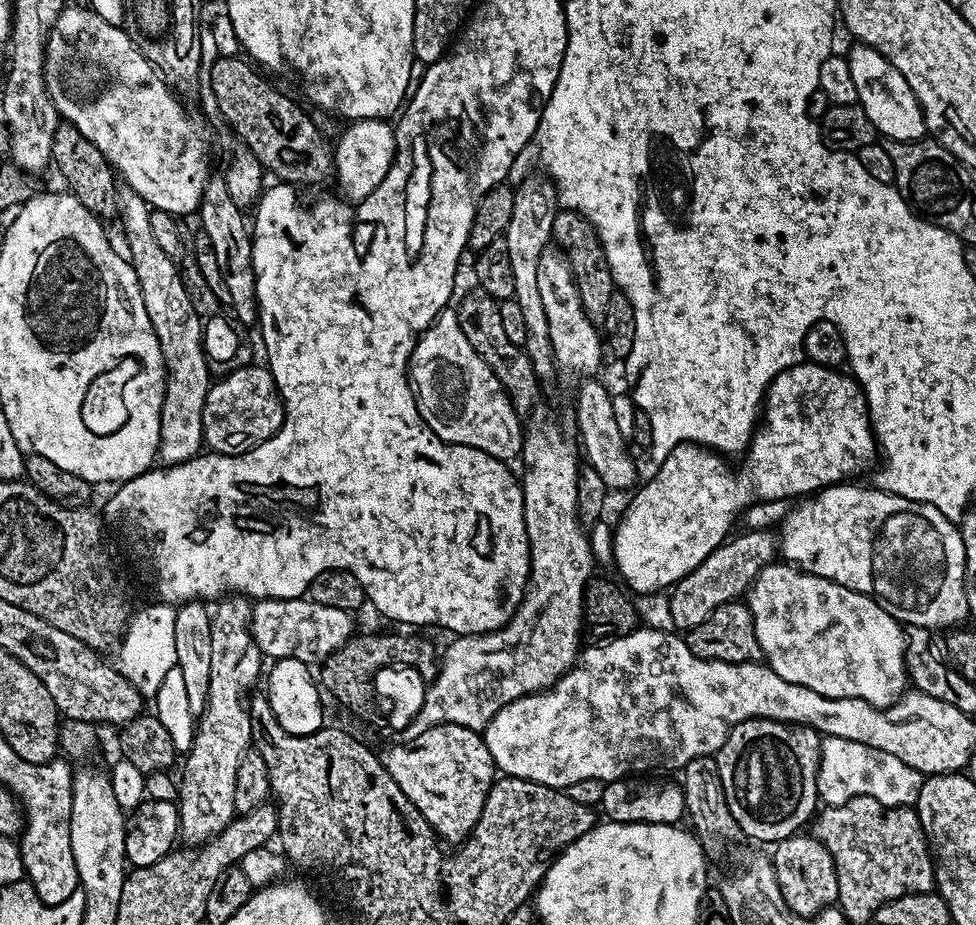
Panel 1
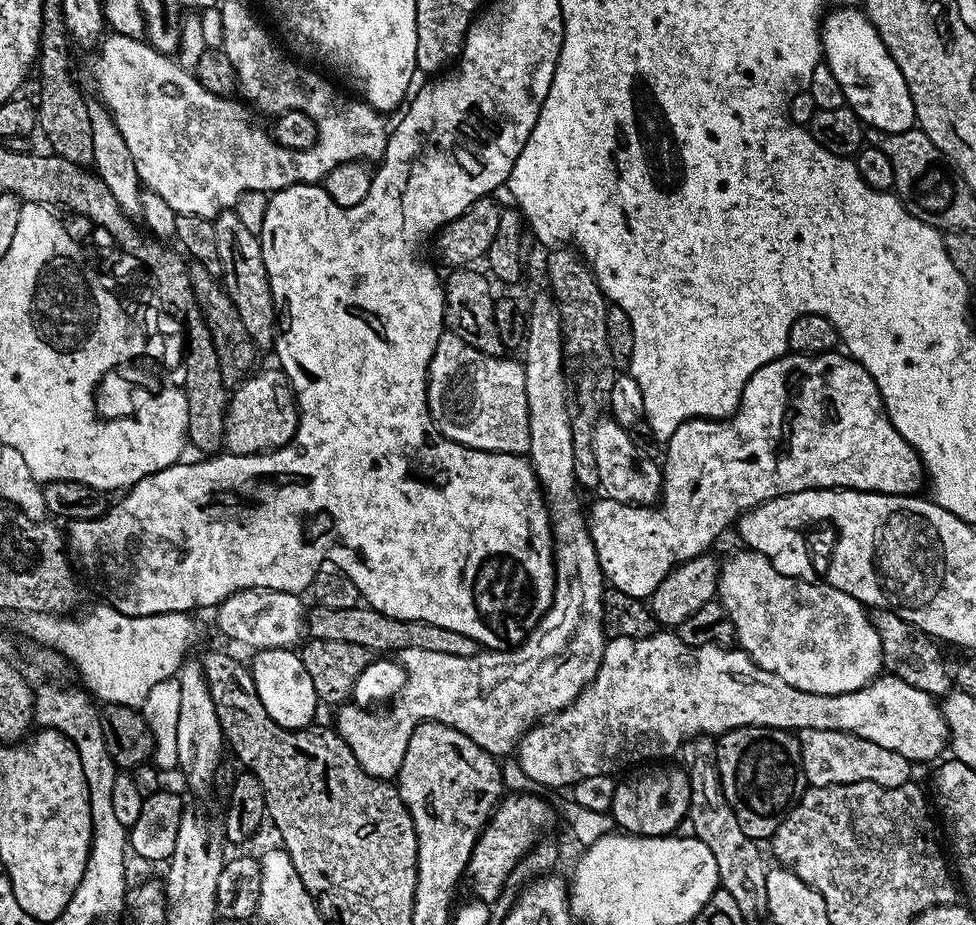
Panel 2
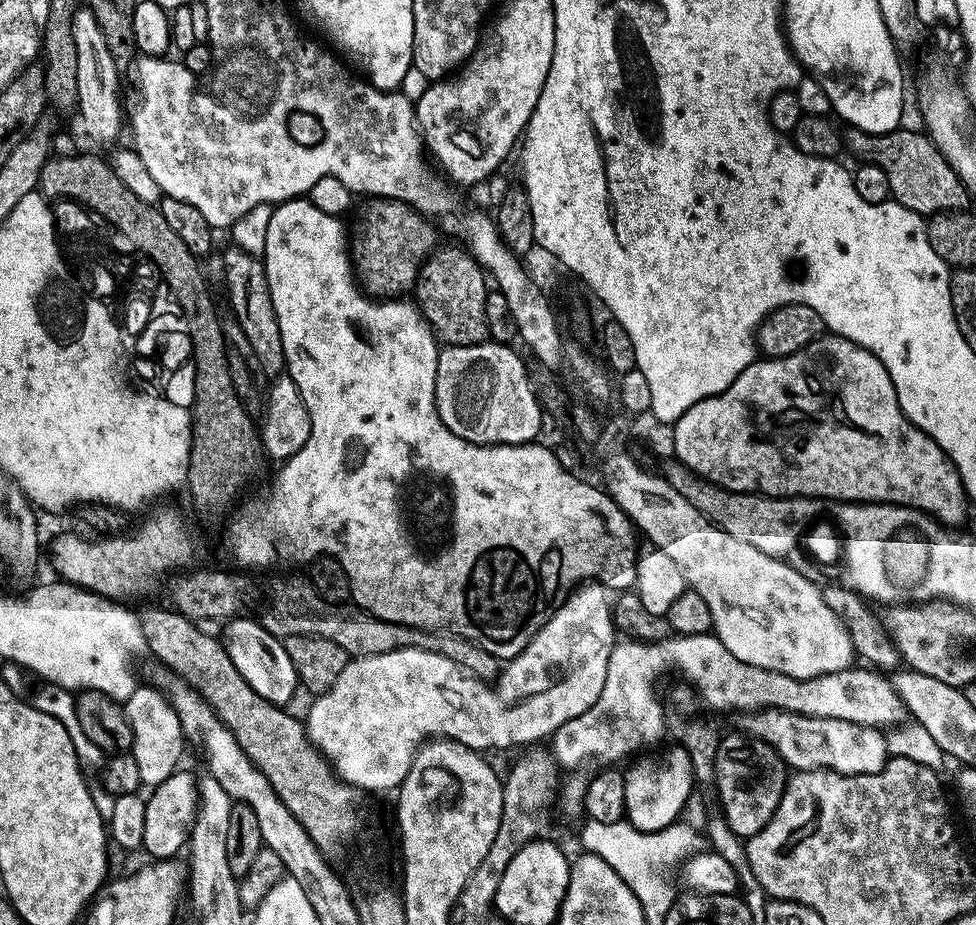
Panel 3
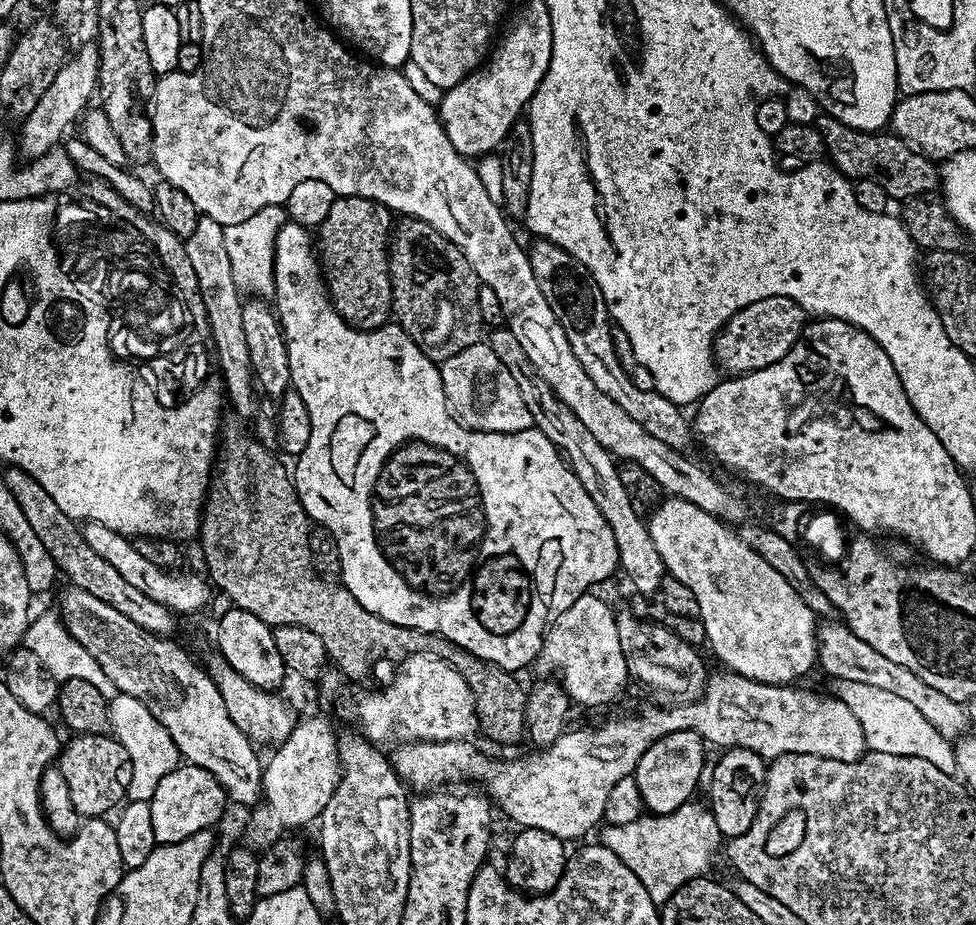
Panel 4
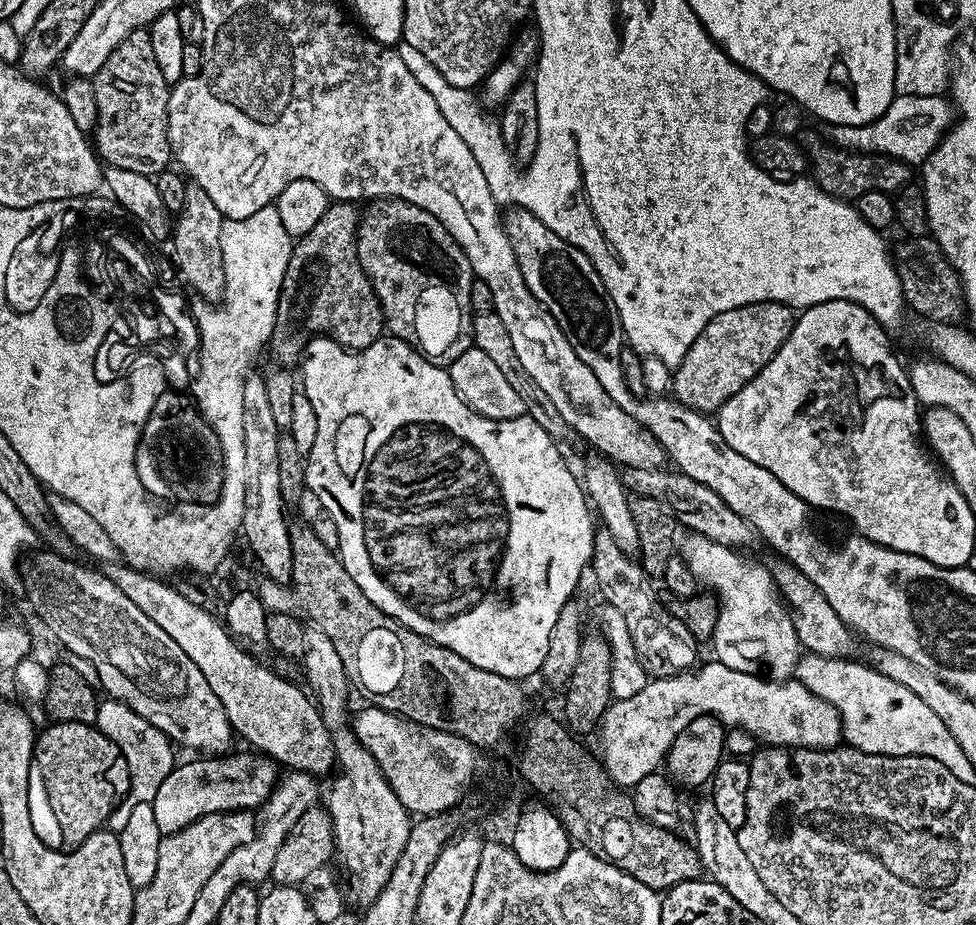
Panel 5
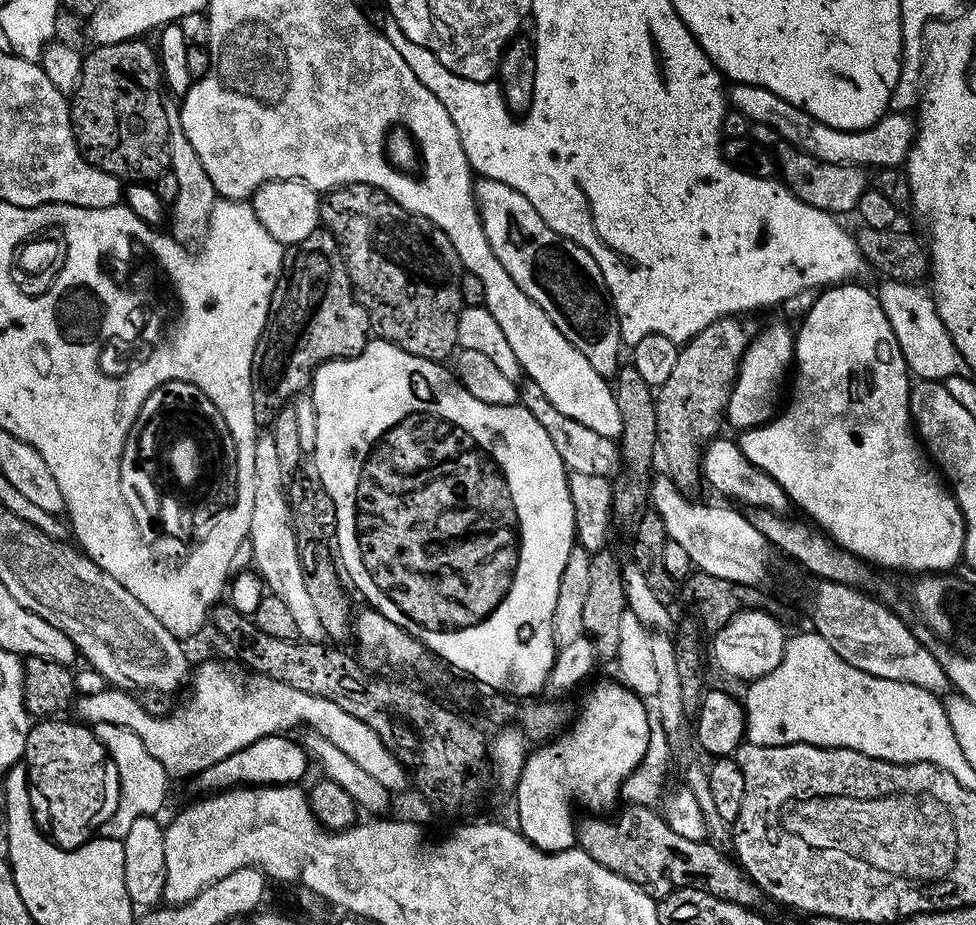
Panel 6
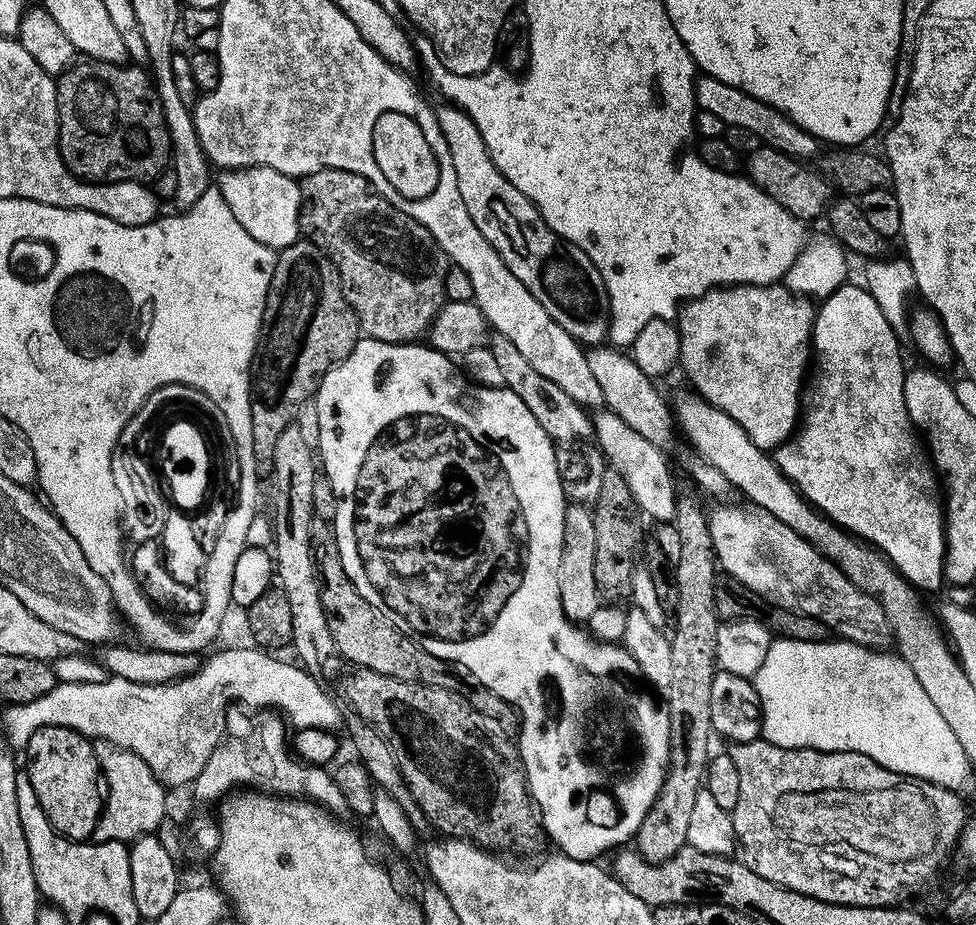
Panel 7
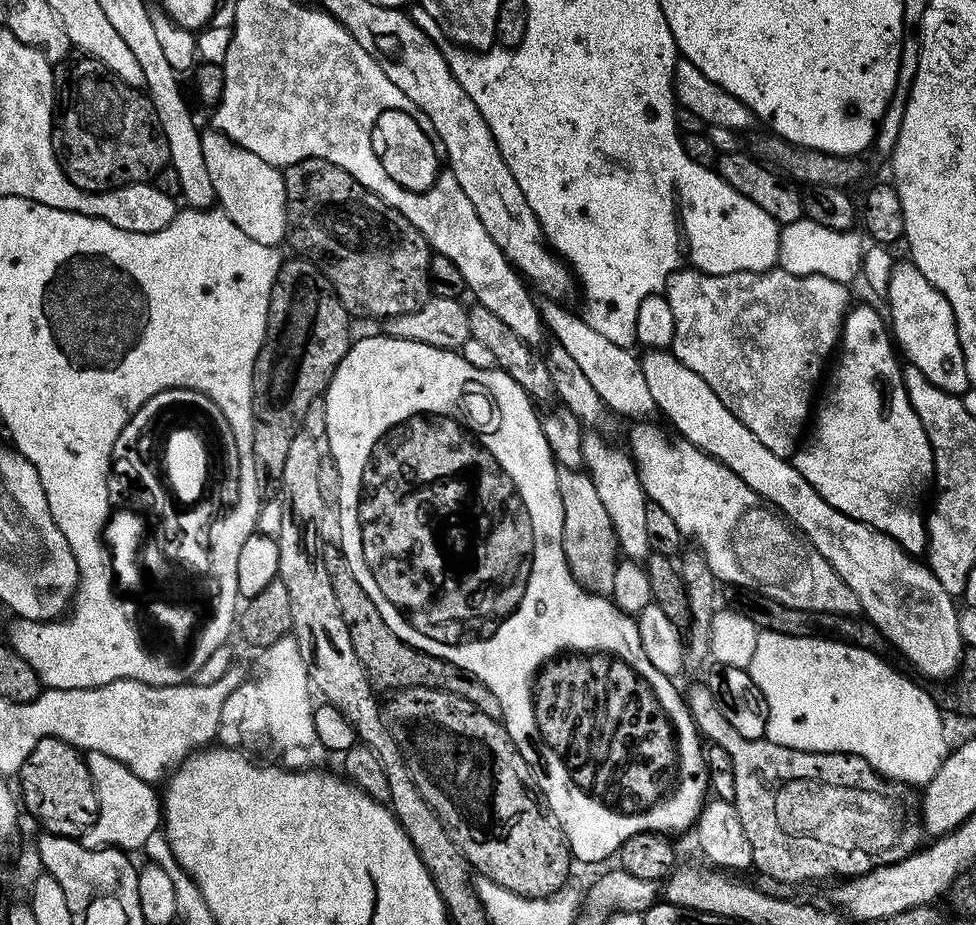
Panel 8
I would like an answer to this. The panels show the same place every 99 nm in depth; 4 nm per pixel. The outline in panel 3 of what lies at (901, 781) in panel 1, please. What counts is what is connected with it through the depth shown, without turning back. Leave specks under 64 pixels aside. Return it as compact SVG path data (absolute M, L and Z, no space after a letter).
M762 708L758 712L743 713L739 719L741 733L765 740L792 770L828 768L843 776L878 774L890 759L888 741L881 729L867 728L842 718L818 718L783 712L780 708Z

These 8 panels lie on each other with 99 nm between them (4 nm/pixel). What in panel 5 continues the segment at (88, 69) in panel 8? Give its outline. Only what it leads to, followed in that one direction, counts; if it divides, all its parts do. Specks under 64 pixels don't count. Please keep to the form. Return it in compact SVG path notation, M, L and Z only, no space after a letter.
M147 30L132 32L112 51L110 58L92 80L98 98L98 118L94 129L96 155L110 167L137 171L155 178L173 163L168 141L168 93L170 85L154 58Z

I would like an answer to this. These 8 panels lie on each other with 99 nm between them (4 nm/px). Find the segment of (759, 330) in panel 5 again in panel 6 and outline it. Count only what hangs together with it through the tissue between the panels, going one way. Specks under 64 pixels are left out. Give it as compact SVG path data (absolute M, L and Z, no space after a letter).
M735 315L722 316L719 320L710 322L706 330L702 330L693 340L679 349L670 378L655 389L658 452L661 457L664 455L664 464L668 467L665 468L667 476L681 490L689 490L688 488L696 488L702 484L702 449L719 433L716 431L719 430L720 423L722 425L725 423L728 399L732 393L744 351L754 335L754 328L752 329L744 320L747 319Z

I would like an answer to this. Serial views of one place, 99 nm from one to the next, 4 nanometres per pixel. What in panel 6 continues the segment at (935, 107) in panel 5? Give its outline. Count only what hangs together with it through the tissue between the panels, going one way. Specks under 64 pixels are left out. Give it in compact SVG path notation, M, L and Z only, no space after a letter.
M733 83L727 89L726 99L733 109L744 114L752 124L770 126L770 130L783 143L793 144L798 151L831 164L853 164L865 170L900 168L907 161L908 151L916 138L917 121L913 117L911 120L908 112L889 111L878 122L874 122L874 126L851 132L826 126L826 122L818 122L818 118L786 102L786 98L778 98L778 94L765 88L755 88L752 84Z

